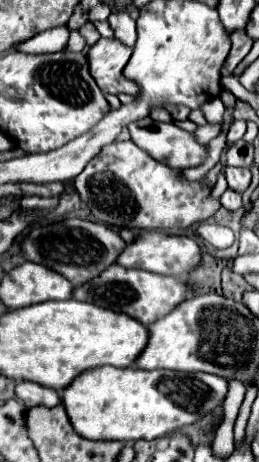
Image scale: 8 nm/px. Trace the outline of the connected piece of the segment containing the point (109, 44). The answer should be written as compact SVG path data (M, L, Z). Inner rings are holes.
M100 38L88 52L90 74L100 86L102 92L110 94L138 94L140 88L136 82L128 80L122 70L132 56L132 48L122 44L116 38Z

